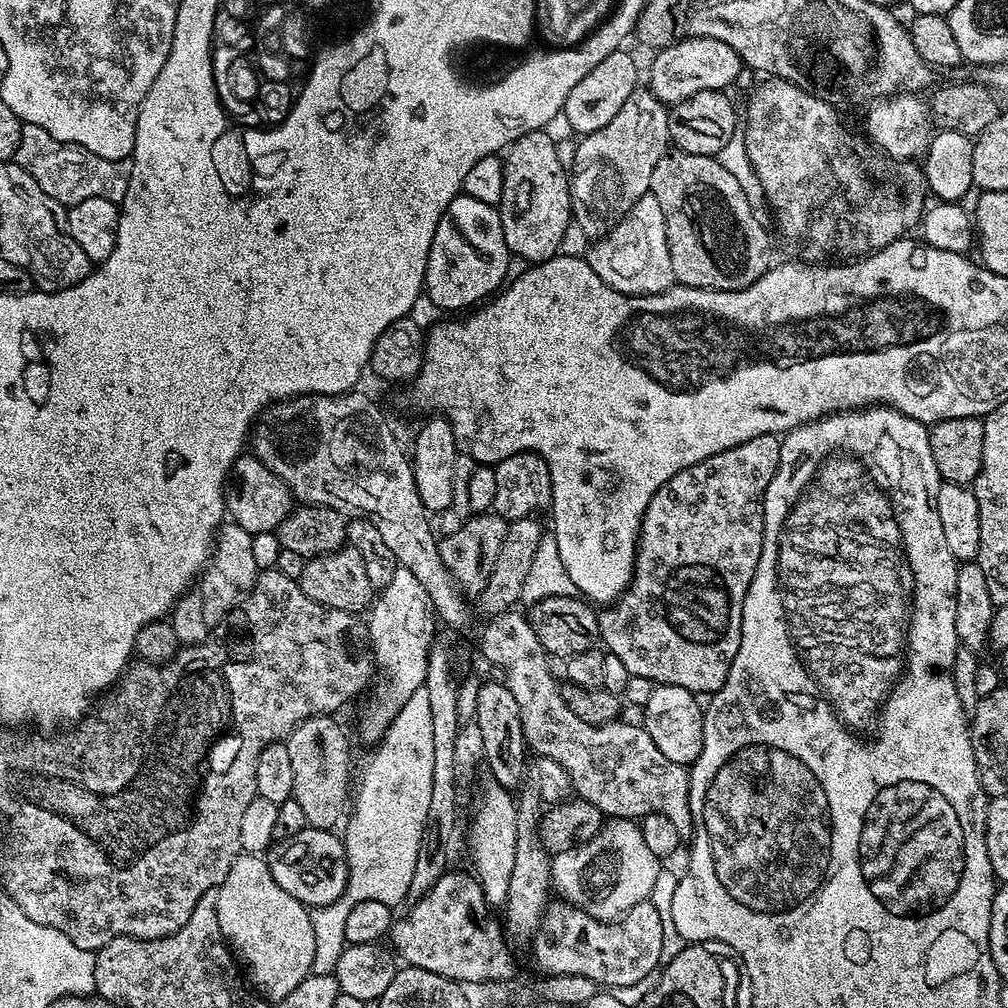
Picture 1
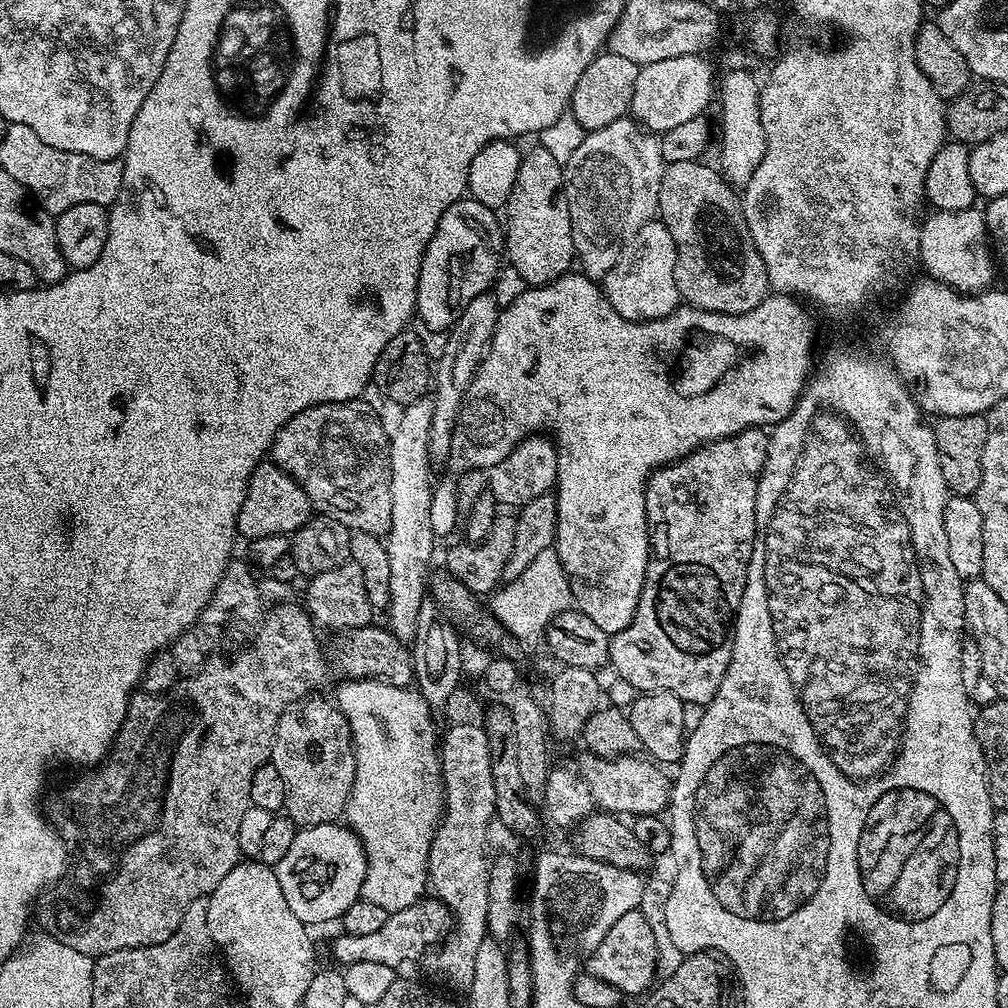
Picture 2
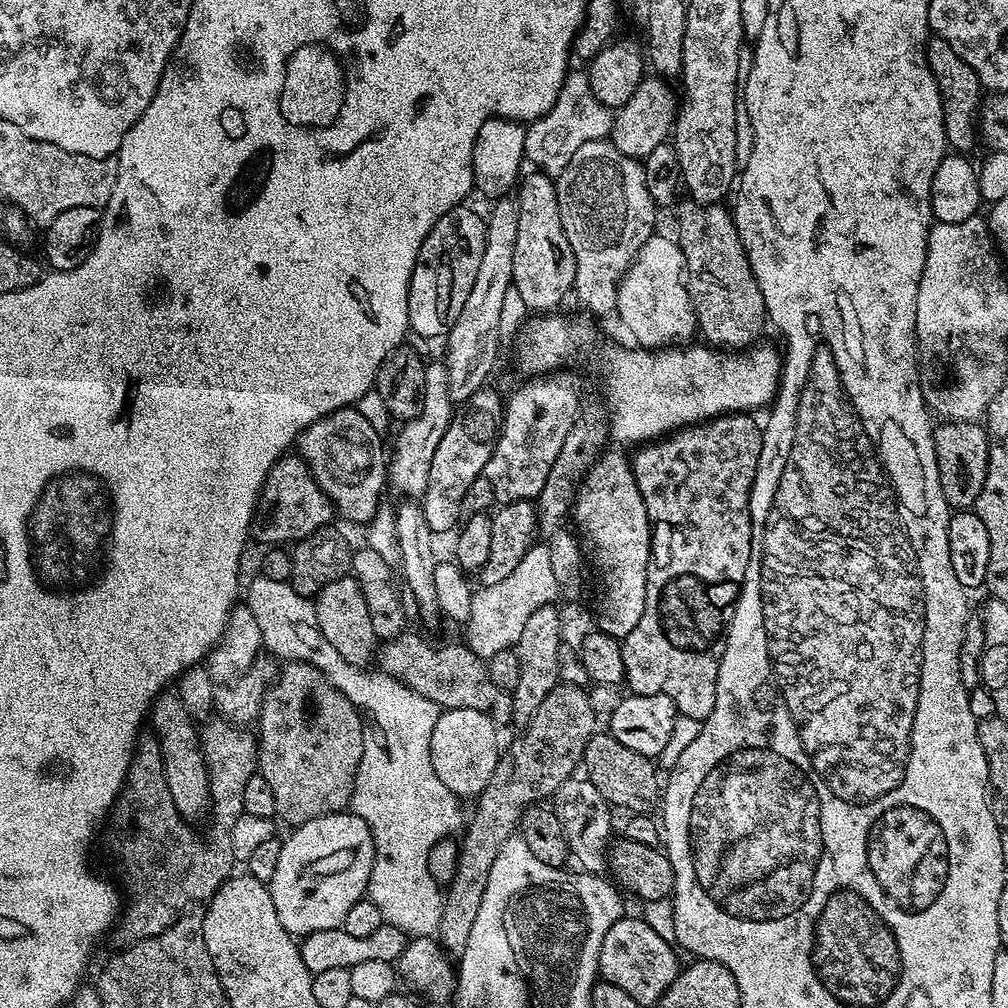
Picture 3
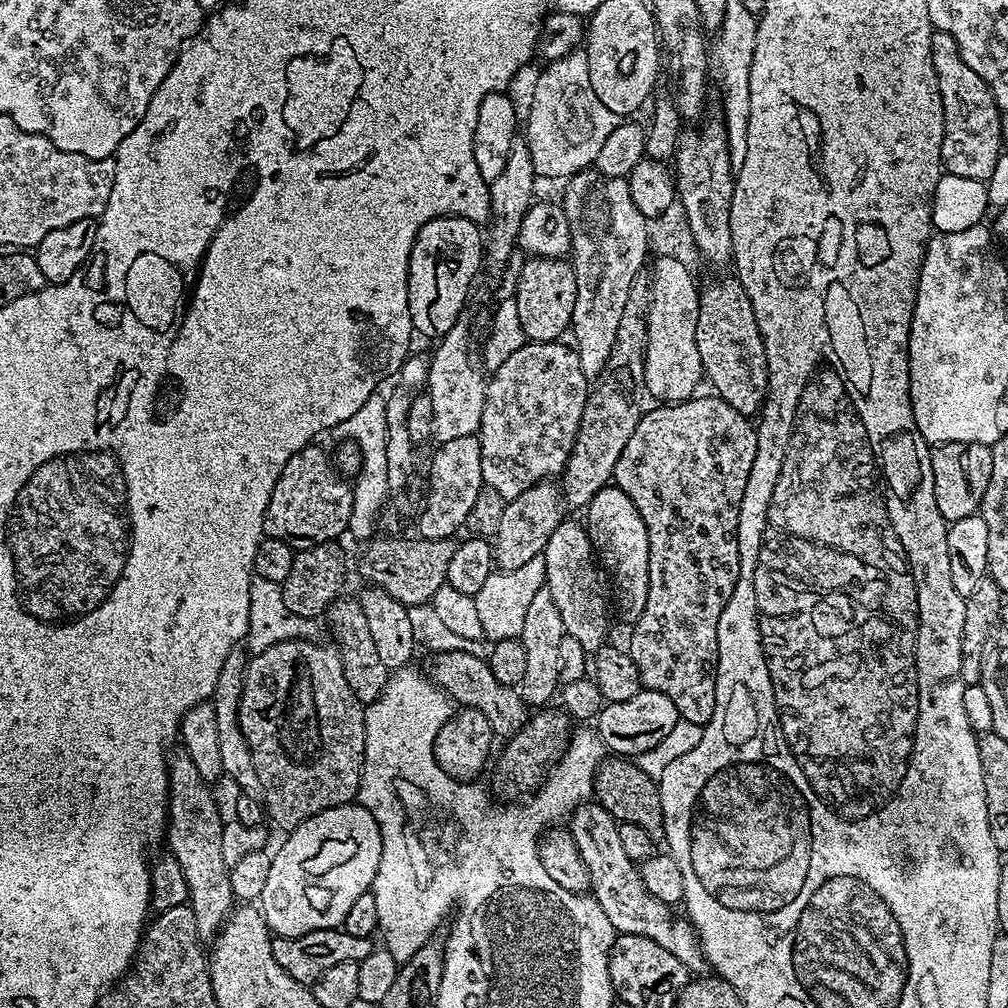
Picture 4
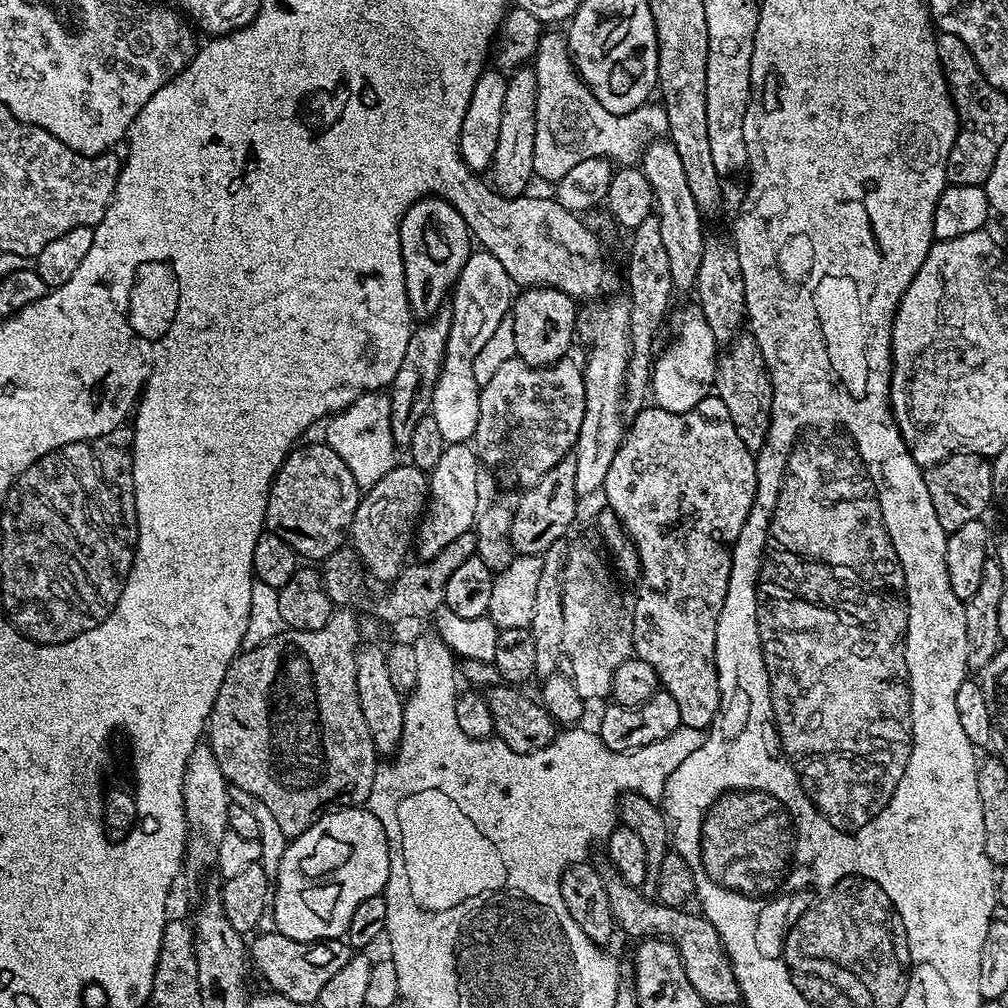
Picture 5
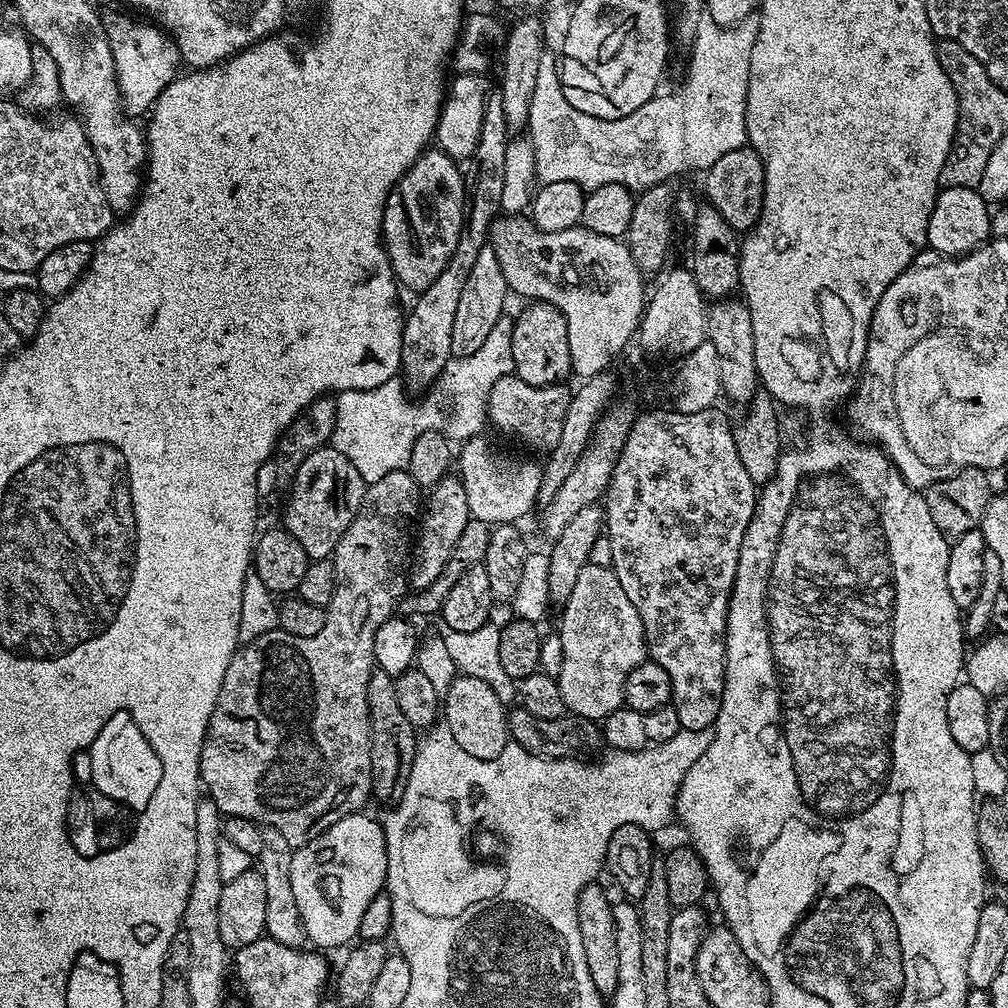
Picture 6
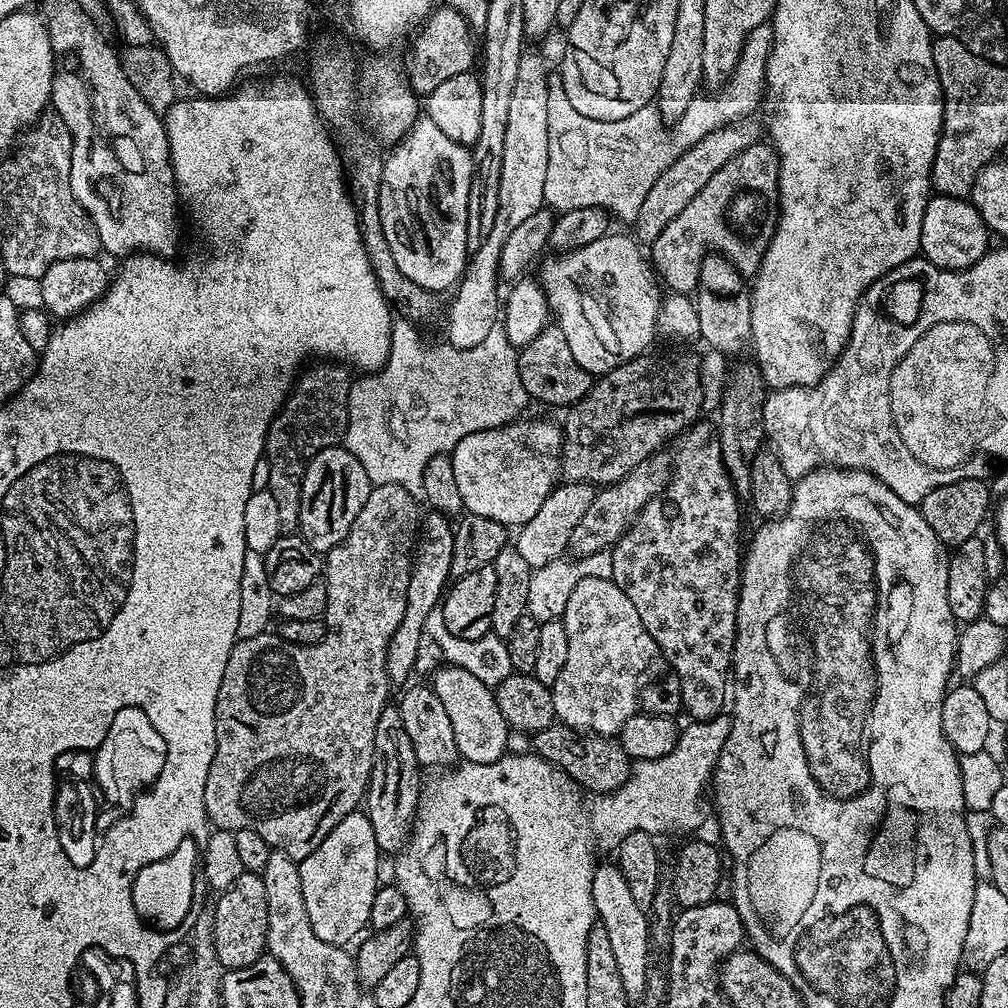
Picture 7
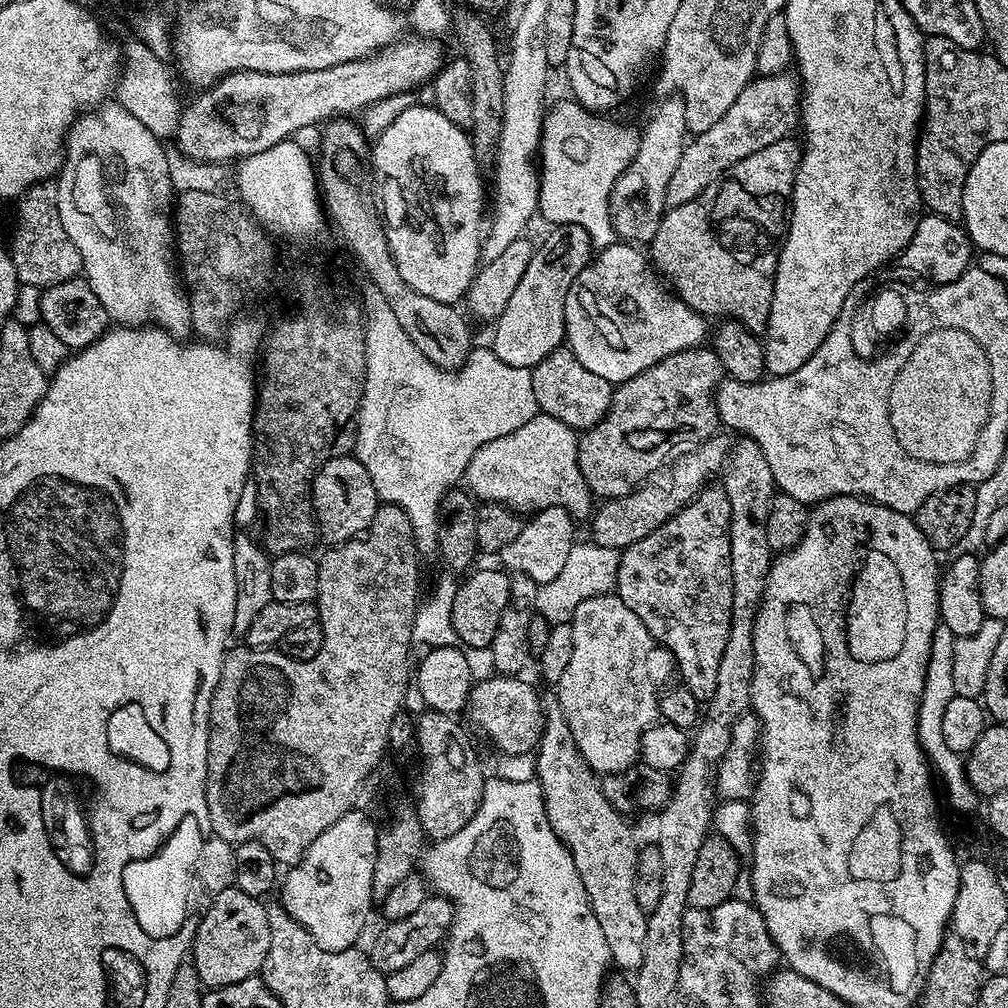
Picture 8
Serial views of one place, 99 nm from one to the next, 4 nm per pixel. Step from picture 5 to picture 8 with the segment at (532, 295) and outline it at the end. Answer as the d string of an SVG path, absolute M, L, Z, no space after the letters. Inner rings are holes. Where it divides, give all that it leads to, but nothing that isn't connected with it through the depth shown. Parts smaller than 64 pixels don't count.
M557 350L542 358L532 369L534 398L537 409L543 415L556 418L566 426L577 430L593 428L608 412L612 404L614 385L606 378L598 378L578 362L570 350Z

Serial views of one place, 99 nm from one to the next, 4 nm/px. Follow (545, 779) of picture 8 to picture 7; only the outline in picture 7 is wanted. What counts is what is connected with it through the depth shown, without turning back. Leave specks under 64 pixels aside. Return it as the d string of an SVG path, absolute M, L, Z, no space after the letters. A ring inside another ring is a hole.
M601 863L594 874L592 883L596 919L606 928L610 938L611 949L614 950L615 961L618 962L618 973L622 978L622 987L632 1002L644 999L648 988L648 944L650 945L650 916L645 908L634 902L630 895L630 886L626 886L626 878L622 878L622 870L615 863Z

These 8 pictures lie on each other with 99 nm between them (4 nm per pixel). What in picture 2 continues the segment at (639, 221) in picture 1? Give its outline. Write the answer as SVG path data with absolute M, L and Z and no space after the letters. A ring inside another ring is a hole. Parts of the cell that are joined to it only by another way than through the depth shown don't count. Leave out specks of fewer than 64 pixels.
M653 218L642 226L640 233L620 251L620 261L602 278L604 296L627 320L657 320L681 307L680 291L674 282L676 247L670 230Z

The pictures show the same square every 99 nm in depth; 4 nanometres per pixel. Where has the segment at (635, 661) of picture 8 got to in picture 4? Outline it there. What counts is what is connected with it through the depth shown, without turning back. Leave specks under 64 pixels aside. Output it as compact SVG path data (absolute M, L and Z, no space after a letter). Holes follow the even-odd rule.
M561 519L554 534L550 534L550 542L546 542L542 555L546 562L544 583L550 590L550 598L554 598L554 606L558 606L558 614L562 614L565 633L589 650L601 647L605 643L604 635L608 632L608 600L600 589L602 572L592 551L592 540L588 536L587 527L581 521L579 524L576 520Z

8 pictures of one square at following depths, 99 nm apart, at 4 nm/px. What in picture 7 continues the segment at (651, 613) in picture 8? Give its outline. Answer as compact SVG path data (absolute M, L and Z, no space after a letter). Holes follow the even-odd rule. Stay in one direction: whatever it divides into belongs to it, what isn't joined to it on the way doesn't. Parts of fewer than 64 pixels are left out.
M697 422L688 429L681 432L675 441L676 465L670 468L670 479L668 487L663 493L653 498L636 517L630 527L624 531L624 537L619 540L612 553L612 580L634 602L634 610L638 610L638 618L642 618L642 626L650 634L652 641L656 643L659 655L668 659L671 675L678 678L682 690L683 711L689 712L693 721L713 720L721 715L726 708L726 697L730 692L730 673L732 671L732 651L736 641L736 611L738 610L738 598L740 597L740 569L742 567L742 540L740 544L740 504L741 497L736 495L736 487L733 486L728 476L726 466L722 462L722 446L720 445L720 433L715 427L712 428L705 422Z

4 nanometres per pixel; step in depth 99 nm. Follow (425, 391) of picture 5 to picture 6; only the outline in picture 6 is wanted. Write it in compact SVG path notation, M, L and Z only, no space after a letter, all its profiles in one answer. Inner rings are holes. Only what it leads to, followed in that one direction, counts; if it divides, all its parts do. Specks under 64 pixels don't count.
M498 92L489 93L486 114L482 120L482 134L470 161L472 176L470 172L470 179L466 184L464 225L460 231L458 246L450 262L446 262L446 270L442 270L442 274L438 274L438 278L434 278L430 286L422 289L417 295L420 297L413 302L412 309L407 309L404 317L400 372L409 385L435 384L449 360L453 359L452 339L458 301L462 299L466 278L470 278L470 270L474 267L478 254L482 254L482 250L489 243L492 221L501 215L500 203L506 175L506 146L509 139L510 129L506 122L506 114L503 113L502 98Z

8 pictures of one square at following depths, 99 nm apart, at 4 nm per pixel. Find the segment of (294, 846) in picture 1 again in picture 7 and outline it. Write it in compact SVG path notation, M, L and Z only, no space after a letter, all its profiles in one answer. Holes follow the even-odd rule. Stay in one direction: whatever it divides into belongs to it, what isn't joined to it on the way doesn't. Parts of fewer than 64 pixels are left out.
M357 810L326 834L314 854L299 861L306 914L310 914L310 926L314 926L314 934L322 942L348 946L369 927L370 906L382 883L380 859L382 853L374 838L374 826L370 826L370 818L363 811Z

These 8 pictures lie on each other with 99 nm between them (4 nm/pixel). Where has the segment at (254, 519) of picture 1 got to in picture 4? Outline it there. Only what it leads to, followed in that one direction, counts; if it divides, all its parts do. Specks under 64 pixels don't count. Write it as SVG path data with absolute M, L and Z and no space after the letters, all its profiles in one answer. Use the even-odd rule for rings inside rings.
M316 447L298 450L282 466L282 474L274 482L274 494L270 494L270 506L266 506L265 537L284 540L291 546L307 546L339 541L339 536L348 532L352 484L336 471L333 457Z

